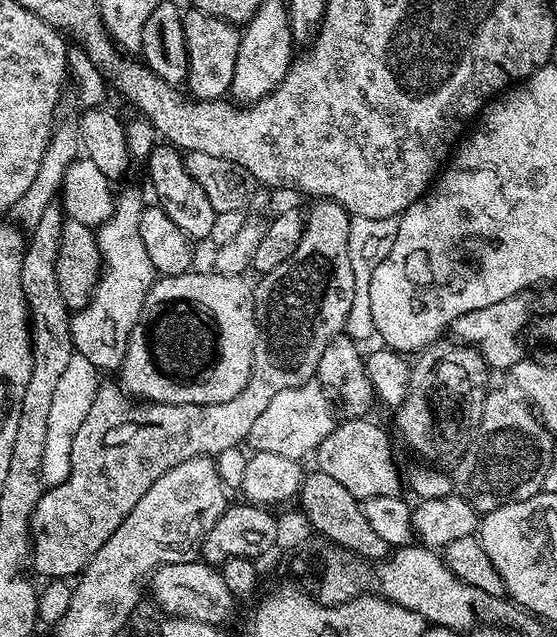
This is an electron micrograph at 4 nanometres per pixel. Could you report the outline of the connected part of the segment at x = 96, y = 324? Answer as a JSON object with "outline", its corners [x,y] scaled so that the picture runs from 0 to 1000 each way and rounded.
{"outline":[[[223,295],[217,301],[214,297],[197,342],[171,359],[183,410],[180,436],[165,463],[129,496],[129,543],[135,553],[147,556],[147,562],[172,565],[180,559],[194,559],[201,575],[214,575],[223,567],[230,532],[251,504],[262,462],[284,438],[276,411],[269,411],[262,400],[262,385],[248,363],[248,342],[260,325],[262,314],[248,297]]]}

